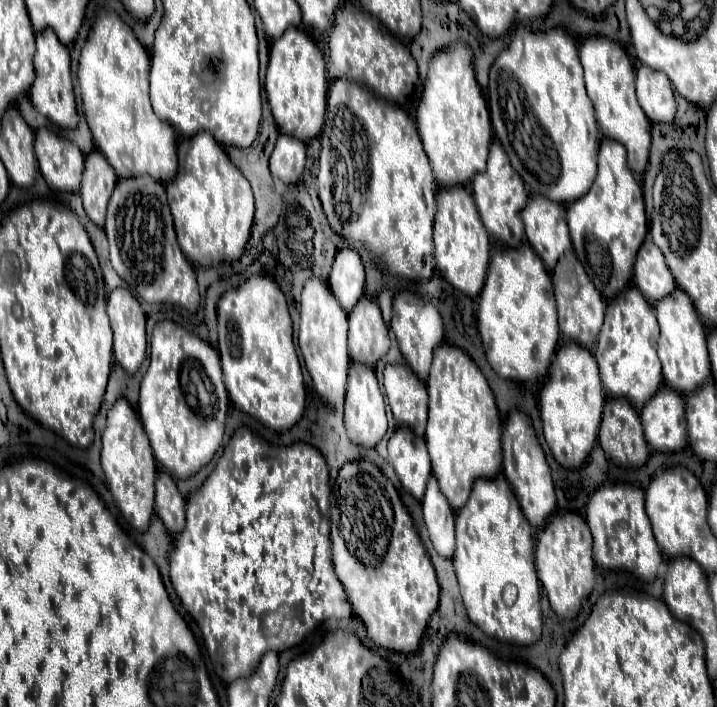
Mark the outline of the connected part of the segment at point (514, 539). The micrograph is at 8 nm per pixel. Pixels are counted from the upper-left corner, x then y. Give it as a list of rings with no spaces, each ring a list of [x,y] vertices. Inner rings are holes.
[[[502,475],[474,483],[468,503],[456,515],[456,551],[452,561],[464,609],[476,627],[498,641],[514,645],[532,645],[540,639],[542,611],[534,567],[534,531]],[[508,583],[518,587],[518,599],[510,607],[502,601],[502,589]]]

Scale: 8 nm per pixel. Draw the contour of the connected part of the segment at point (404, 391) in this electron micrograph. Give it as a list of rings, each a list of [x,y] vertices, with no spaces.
[[[388,365],[384,369],[384,391],[394,421],[422,437],[428,419],[426,385],[406,365]]]

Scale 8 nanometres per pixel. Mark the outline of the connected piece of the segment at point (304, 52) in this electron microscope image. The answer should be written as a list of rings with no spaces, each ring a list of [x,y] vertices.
[[[290,27],[280,39],[272,43],[264,89],[280,133],[292,135],[304,143],[318,137],[326,115],[328,77],[322,51],[304,31]]]

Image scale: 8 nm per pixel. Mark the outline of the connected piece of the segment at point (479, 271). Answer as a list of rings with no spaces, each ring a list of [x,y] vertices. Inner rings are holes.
[[[456,187],[454,191],[442,191],[436,197],[438,211],[434,219],[434,259],[440,275],[458,291],[468,297],[476,297],[480,287],[484,285],[484,275],[488,269],[490,257],[490,241],[480,217],[476,215],[476,205],[472,203],[472,195],[464,187]]]

